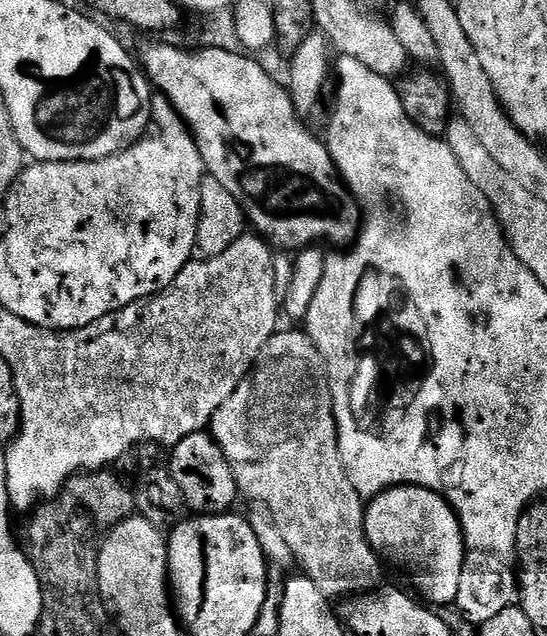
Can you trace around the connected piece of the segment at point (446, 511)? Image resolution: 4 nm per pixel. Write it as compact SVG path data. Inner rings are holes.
M401 484L385 488L366 509L367 537L376 552L400 564L415 579L414 591L428 605L454 605L459 599L469 545L463 522L451 503L440 492L418 488L416 484Z

